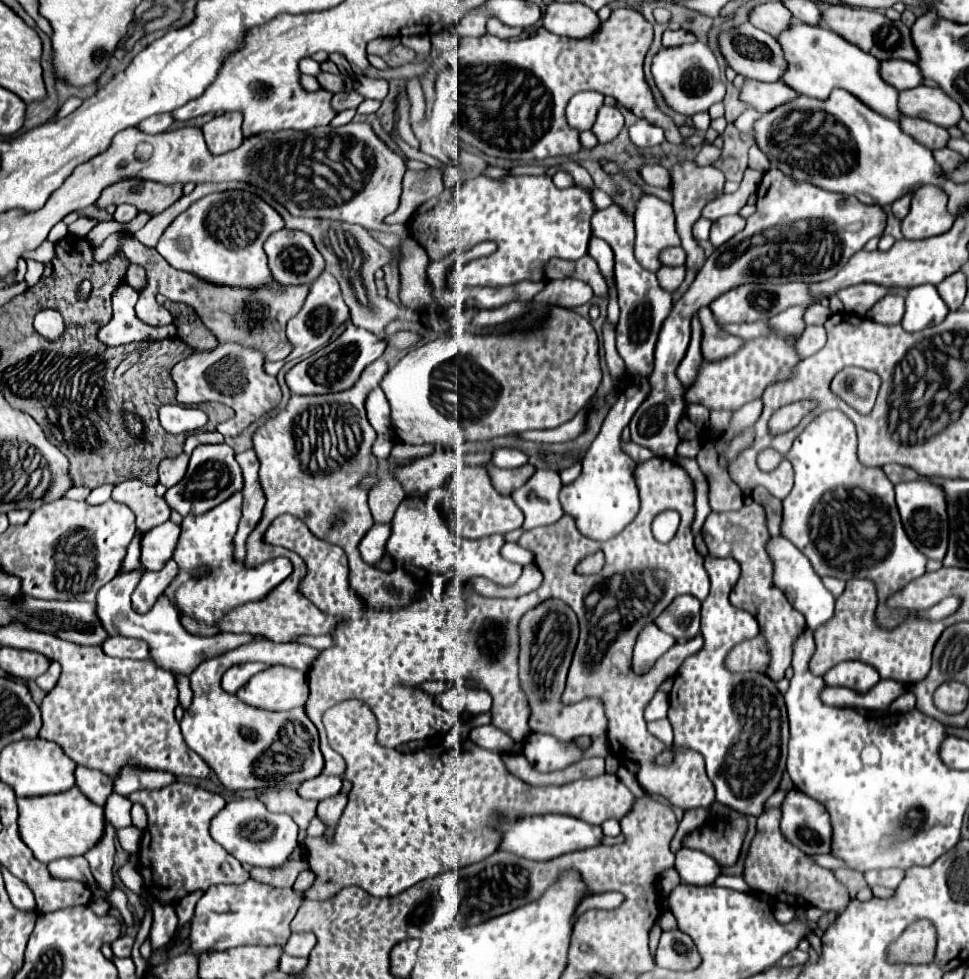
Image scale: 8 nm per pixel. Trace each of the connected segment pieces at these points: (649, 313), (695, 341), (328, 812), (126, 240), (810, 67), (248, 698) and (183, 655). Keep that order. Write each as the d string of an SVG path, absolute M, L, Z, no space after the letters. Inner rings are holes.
M610 205L608 209L596 211L592 215L592 235L608 241L614 251L614 277L616 277L616 291L620 303L620 321L618 321L618 339L616 349L618 355L624 359L624 365L632 377L650 377L654 369L654 345L662 327L662 321L668 317L672 309L672 297L664 291L656 275L644 269L634 257L634 221L628 217L618 205Z
M696 317L692 321L692 341L690 341L688 353L678 367L678 377L682 379L684 387L688 387L694 381L694 377L698 375L700 363L702 363L702 357L700 357L700 323L698 323L698 317Z
M340 793L340 795L336 795L336 797L328 797L328 799L320 801L320 805L318 805L318 815L320 815L322 821L328 825L326 835L332 833L332 827L336 825L336 819L338 819L338 815L344 811L346 803L348 803L348 793Z
M123 231L111 234L100 246L95 247L94 260L98 263L104 262L118 251L122 251L130 259L130 263L142 265L146 269L148 289L164 295L166 299L192 305L196 309L198 317L202 319L202 323L218 337L220 343L228 343L230 339L234 339L238 343L252 345L264 353L266 361L280 361L280 359L288 357L288 353L292 351L292 345L288 343L288 337L286 337L286 323L288 323L288 319L298 315L298 311L302 309L306 295L308 295L306 285L280 287L280 291L276 291L276 289L240 291L240 289L232 289L232 287L212 287L210 283L196 279L196 275L192 275L192 273L176 271L174 267L170 267L166 263L164 257L160 257L156 249L148 249L142 243L136 243L136 239L132 239L130 233Z
M796 19L790 23L788 29L776 35L776 41L780 43L784 51L784 59L788 63L782 81L788 87L792 87L796 93L814 99L828 99L830 91L840 87L856 95L860 101L864 101L870 109L878 111L880 115L894 121L900 119L898 91L880 79L876 57L864 53L860 47L848 43L834 31L828 31L826 27L806 25Z
M276 665L254 675L236 695L258 709L286 711L306 703L308 677L302 671Z
M138 567L134 571L120 573L120 575L116 575L116 579L112 579L112 583L106 583L98 591L98 615L100 615L100 621L104 623L104 629L108 631L108 635L128 635L128 637L138 637L138 639L144 639L146 643L150 643L152 659L158 663L158 667L164 667L166 671L178 671L178 673L190 675L196 669L196 665L208 657L226 653L228 649L234 649L242 643L260 641L260 639L252 639L250 635L232 635L232 633L214 635L214 637L188 635L180 627L178 611L170 603L166 603L164 607L154 605L152 611L148 611L144 615L132 611L130 595L136 589L136 585L140 583L142 575L144 575L144 567Z

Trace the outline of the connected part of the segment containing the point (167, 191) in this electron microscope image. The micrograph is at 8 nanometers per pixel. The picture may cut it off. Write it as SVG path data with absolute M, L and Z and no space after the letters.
M122 179L114 185L108 185L100 199L98 207L108 207L112 205L122 205L130 203L136 205L138 211L142 211L142 205L146 205L146 213L158 215L162 213L168 205L176 203L182 197L182 185L162 185L156 181L144 181L144 179Z

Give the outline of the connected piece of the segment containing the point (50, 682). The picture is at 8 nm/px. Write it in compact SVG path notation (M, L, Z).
M52 661L50 667L48 667L48 671L46 671L44 675L40 675L40 677L36 679L36 683L38 683L44 691L50 691L50 689L56 685L58 677L60 677L60 663Z

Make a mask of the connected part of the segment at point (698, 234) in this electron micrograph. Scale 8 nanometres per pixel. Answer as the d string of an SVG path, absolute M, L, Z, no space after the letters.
M700 217L696 223L694 223L694 229L692 229L692 235L694 235L694 239L708 239L708 233L710 233L710 225L712 225L712 221L708 221L708 219L704 219L704 217Z

